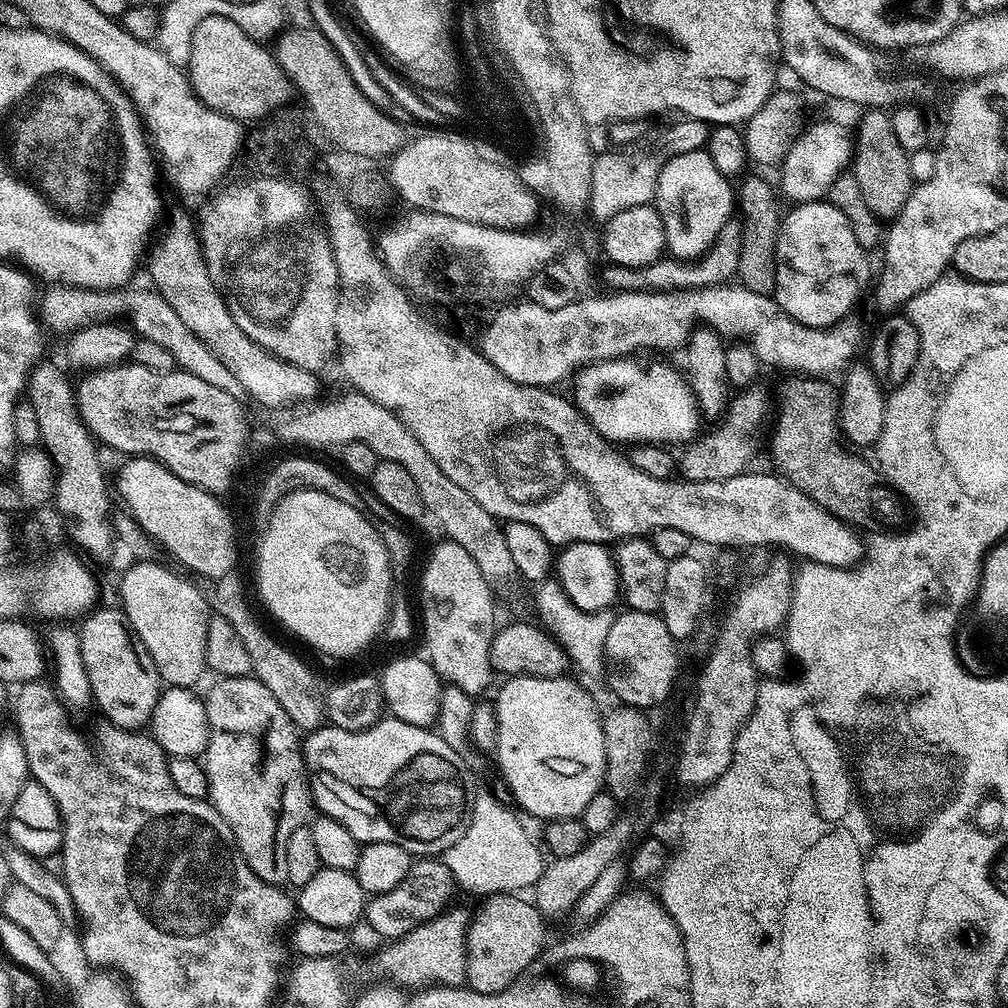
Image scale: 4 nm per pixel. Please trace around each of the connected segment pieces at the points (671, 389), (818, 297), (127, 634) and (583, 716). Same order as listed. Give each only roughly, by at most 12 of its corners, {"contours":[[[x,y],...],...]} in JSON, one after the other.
{"contours":[[[598,360],[570,396],[617,446],[684,446],[701,431],[685,373]],[[846,214],[780,221],[778,307],[811,328],[853,315],[874,268]],[[119,607],[78,628],[95,707],[143,729],[162,681]],[[514,676],[494,757],[540,822],[604,788],[602,712],[568,679]]]}

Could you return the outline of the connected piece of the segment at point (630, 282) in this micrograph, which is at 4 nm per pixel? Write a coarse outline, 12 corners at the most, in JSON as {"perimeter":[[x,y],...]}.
{"perimeter":[[740,221],[718,230],[695,260],[661,258],[642,268],[610,262],[607,289],[685,292],[736,276]]}

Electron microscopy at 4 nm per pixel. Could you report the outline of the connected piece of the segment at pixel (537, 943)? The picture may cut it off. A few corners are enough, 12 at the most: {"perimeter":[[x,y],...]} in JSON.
{"perimeter":[[494,894],[468,925],[466,984],[498,994],[545,947],[545,913]]}

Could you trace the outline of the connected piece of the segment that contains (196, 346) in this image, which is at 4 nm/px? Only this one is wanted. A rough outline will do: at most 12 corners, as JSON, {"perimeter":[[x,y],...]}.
{"perimeter":[[56,286],[49,322],[63,334],[132,312],[143,337],[183,371],[241,395],[238,378],[159,292]]}

